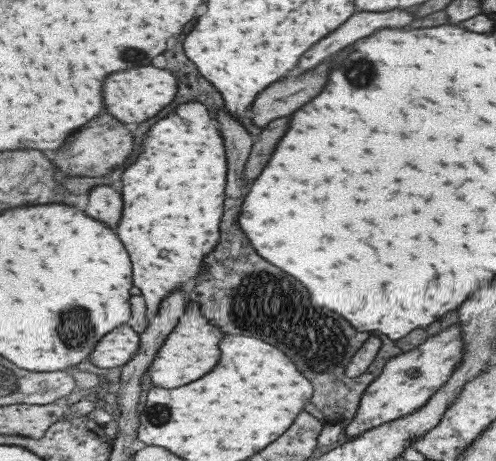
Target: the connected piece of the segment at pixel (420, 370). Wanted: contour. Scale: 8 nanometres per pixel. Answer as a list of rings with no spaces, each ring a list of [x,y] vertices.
[[[458,322],[454,326],[429,336],[425,342],[417,345],[389,362],[385,362],[381,373],[364,390],[357,405],[357,414],[344,426],[342,433],[345,437],[354,438],[362,433],[381,426],[386,422],[404,417],[422,407],[429,397],[447,382],[451,373],[458,366],[463,354]]]

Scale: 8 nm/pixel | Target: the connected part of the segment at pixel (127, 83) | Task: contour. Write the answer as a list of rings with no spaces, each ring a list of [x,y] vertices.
[[[145,66],[113,74],[113,78],[109,78],[109,88],[105,88],[105,94],[109,94],[109,112],[117,114],[117,118],[131,124],[155,118],[163,108],[167,108],[177,98],[177,90],[179,82],[169,70]]]

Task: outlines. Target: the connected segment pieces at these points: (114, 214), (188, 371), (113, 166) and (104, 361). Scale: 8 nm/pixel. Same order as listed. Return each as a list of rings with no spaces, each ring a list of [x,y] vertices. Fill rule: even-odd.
[[[97,186],[91,192],[87,214],[115,228],[123,218],[123,196],[111,186]]]
[[[187,312],[181,318],[175,332],[165,341],[165,346],[161,348],[153,372],[150,369],[149,377],[152,386],[179,388],[207,376],[221,360],[221,350],[219,350],[221,338],[223,338],[223,330],[219,326],[213,326],[203,313]]]
[[[105,114],[97,118],[97,122],[91,122],[85,130],[81,130],[81,134],[77,134],[77,138],[73,138],[73,142],[65,146],[65,150],[59,150],[55,162],[65,174],[71,176],[105,176],[123,166],[125,160],[131,158],[131,154],[135,154],[135,134],[113,114]]]
[[[127,324],[121,326],[95,346],[90,361],[103,369],[125,367],[140,350],[140,334]]]

